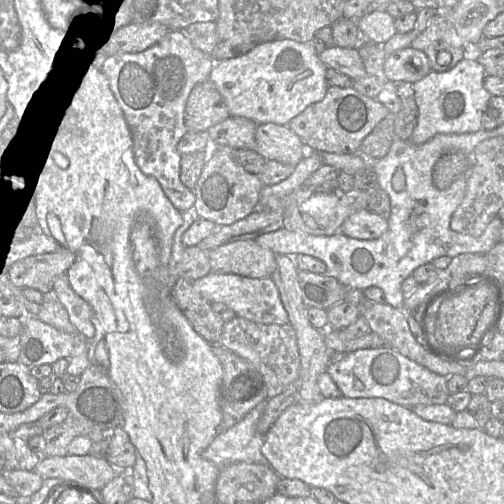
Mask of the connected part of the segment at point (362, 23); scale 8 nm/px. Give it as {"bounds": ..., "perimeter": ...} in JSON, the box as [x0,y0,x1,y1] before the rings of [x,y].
{"bounds":[357,11,397,44],"perimeter":[[[387,11],[365,13],[357,20],[362,40],[384,44],[397,33],[395,19]]]}

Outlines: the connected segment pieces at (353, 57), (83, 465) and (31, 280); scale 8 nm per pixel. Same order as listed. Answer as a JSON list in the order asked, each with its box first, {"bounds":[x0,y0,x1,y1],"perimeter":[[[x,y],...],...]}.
[{"bounds":[319,46,365,80],"perimeter":[[[332,46],[319,53],[320,60],[327,66],[345,75],[351,80],[365,74],[365,66],[357,48]]]},{"bounds":[34,454,119,492],"perimeter":[[[88,454],[41,458],[34,471],[43,479],[57,478],[63,482],[72,483],[72,487],[100,492],[116,477],[119,469],[103,456]]]},{"bounds":[7,249,76,295],"perimeter":[[[65,249],[29,258],[14,265],[7,272],[7,279],[14,289],[35,289],[43,295],[53,295],[55,280],[66,274],[74,264],[76,255]]]}]

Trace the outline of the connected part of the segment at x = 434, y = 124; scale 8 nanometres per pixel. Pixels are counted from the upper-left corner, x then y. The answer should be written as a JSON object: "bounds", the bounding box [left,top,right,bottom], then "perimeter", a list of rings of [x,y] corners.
{"bounds":[409,46,492,145],"perimeter":[[[469,46],[465,50],[465,58],[452,69],[431,71],[413,83],[418,117],[409,141],[420,145],[437,134],[470,133],[483,129],[483,113],[492,97],[484,87],[485,76],[484,66],[477,60],[476,47]]]}

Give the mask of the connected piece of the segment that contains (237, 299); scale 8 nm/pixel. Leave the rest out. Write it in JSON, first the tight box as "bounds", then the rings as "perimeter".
{"bounds":[192,272,288,324],"perimeter":[[[211,272],[192,282],[194,289],[210,303],[220,302],[232,309],[236,316],[260,324],[287,324],[288,314],[271,277],[249,278],[236,274]]]}

